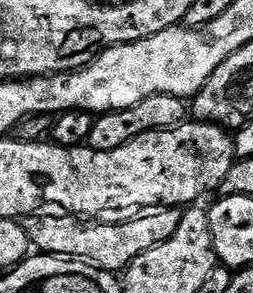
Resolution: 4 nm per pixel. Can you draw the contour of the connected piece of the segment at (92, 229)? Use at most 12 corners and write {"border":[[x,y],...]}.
{"border":[[183,211],[124,223],[70,213],[22,220],[32,248],[122,272],[169,241]]}

